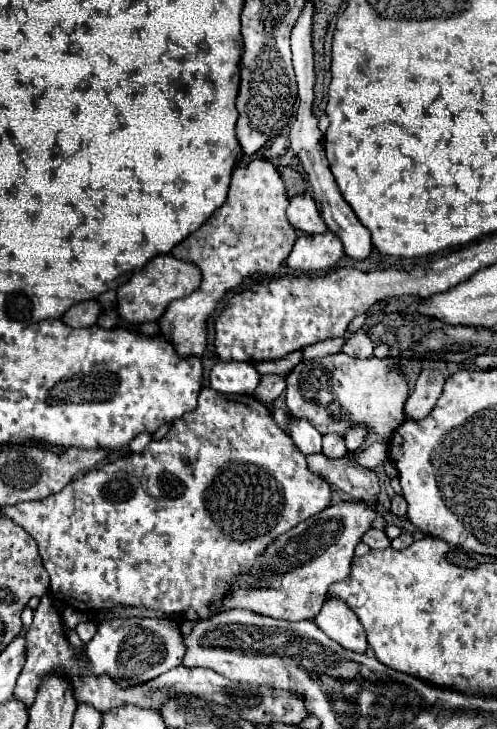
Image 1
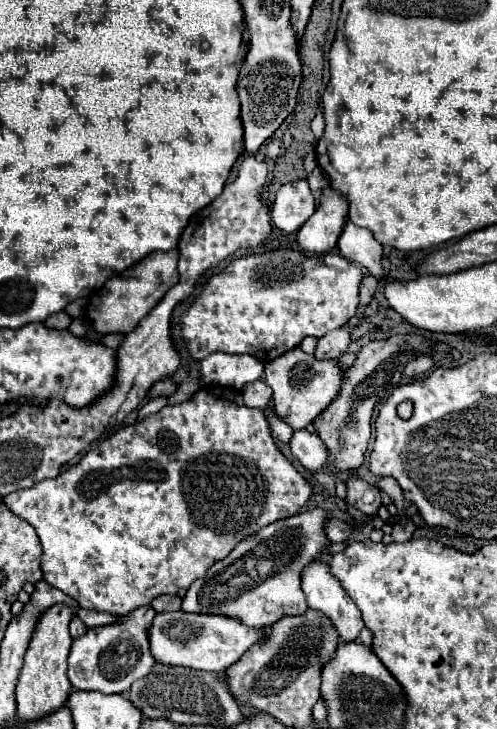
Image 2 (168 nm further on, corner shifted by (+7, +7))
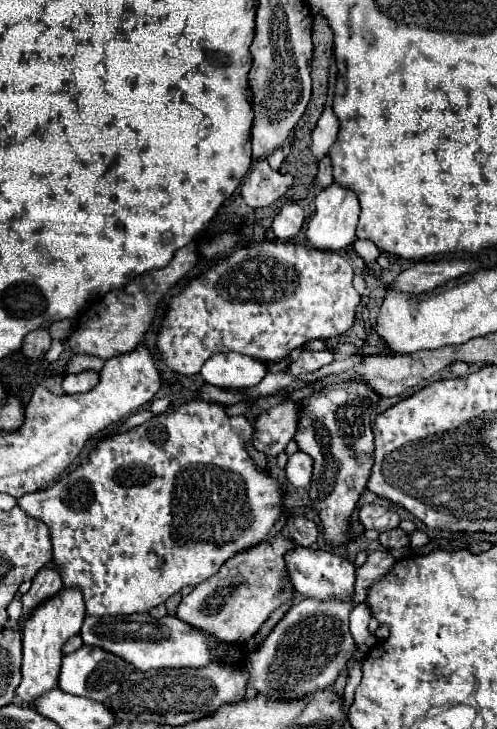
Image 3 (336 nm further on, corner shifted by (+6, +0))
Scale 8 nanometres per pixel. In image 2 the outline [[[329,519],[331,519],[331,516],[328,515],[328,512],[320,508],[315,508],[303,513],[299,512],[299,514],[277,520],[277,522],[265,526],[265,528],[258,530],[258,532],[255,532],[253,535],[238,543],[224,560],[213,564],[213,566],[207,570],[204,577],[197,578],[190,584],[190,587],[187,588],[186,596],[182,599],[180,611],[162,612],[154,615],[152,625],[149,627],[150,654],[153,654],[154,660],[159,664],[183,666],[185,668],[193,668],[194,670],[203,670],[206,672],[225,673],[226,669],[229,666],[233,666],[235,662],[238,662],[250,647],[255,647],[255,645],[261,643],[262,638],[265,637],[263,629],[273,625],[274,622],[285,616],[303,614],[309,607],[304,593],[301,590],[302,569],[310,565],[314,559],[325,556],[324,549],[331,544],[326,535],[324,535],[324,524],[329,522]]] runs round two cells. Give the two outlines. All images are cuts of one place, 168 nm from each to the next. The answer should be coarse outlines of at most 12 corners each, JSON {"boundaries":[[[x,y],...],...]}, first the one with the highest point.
{"boundaries":[[[328,512],[286,517],[187,588],[181,610],[266,629],[309,608]],[[156,613],[159,664],[225,673],[263,629],[238,619]]]}

